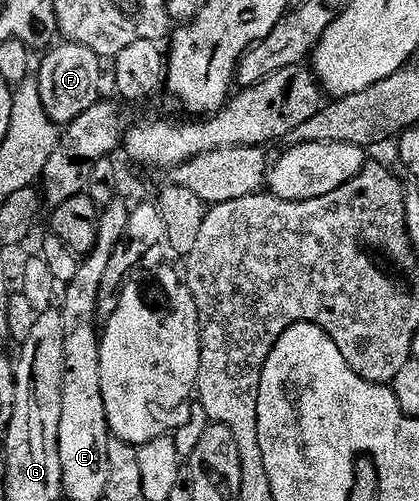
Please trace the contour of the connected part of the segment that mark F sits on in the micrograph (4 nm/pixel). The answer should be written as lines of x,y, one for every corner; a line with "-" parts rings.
76,41
62,44
46,50
47,58
37,65
37,80
41,103
49,119
60,127
66,127
73,119
77,119
77,115
85,115
89,107
100,101
99,80
103,77
104,62
93,51
89,51
89,47
78,45

